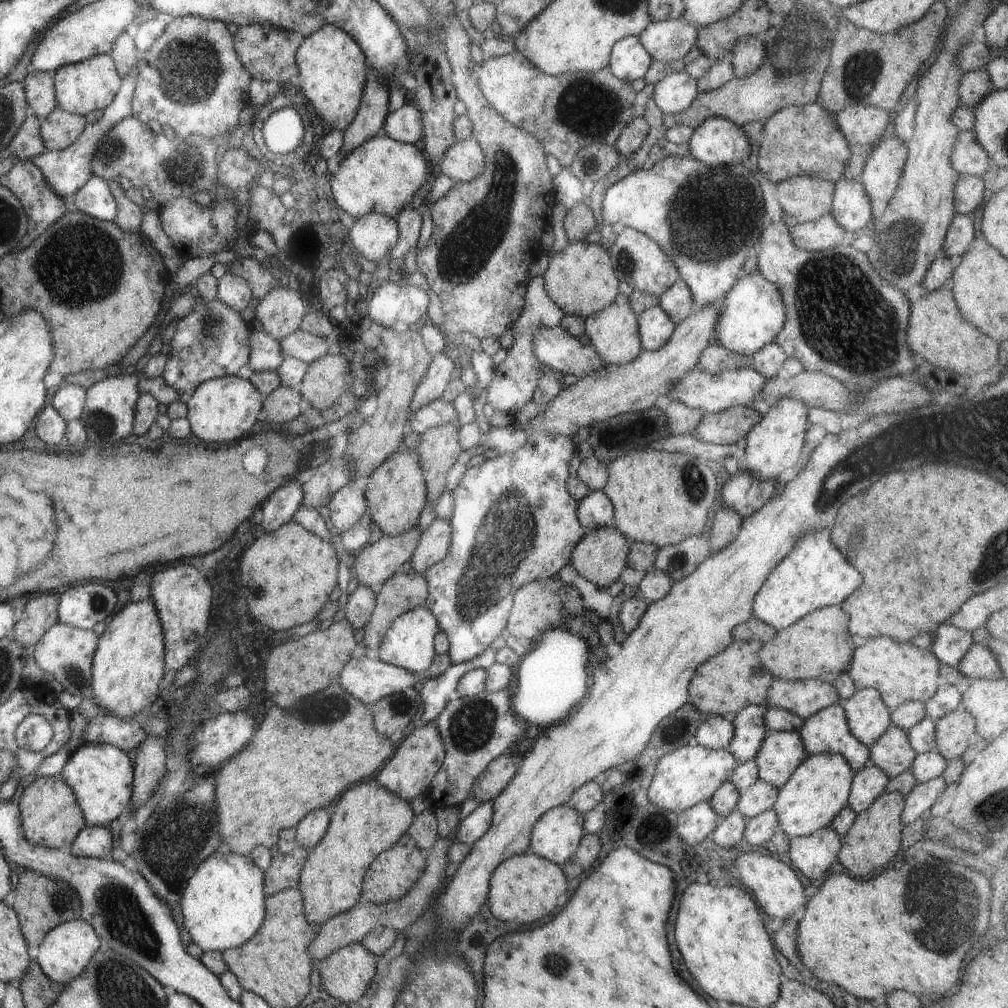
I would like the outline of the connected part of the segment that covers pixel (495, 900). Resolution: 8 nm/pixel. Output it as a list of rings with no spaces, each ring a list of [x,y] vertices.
[[[528,852],[511,856],[492,873],[487,906],[498,920],[504,922],[516,922],[520,926],[538,922],[556,910],[558,898],[566,893],[567,879],[560,865],[541,856]]]

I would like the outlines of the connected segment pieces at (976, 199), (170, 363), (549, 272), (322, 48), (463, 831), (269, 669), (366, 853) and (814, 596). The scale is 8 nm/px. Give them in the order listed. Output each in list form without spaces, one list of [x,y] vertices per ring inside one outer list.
[[[960,173],[954,187],[955,212],[971,215],[984,202],[984,181],[981,177]]]
[[[194,298],[195,307],[177,322],[170,341],[170,352],[161,374],[168,386],[185,397],[207,380],[234,375],[249,359],[248,337],[251,326],[240,317],[240,311],[216,299]]]
[[[588,241],[571,242],[560,252],[552,254],[546,272],[546,294],[566,314],[559,324],[570,336],[578,338],[585,334],[585,319],[610,306],[619,295],[619,278],[614,272],[608,248]]]
[[[328,23],[308,35],[295,54],[300,92],[308,99],[312,112],[330,122],[332,129],[344,132],[354,117],[365,91],[369,66],[358,43],[335,24]]]
[[[493,801],[480,803],[471,814],[460,820],[455,831],[455,840],[472,846],[490,828],[493,808]]]
[[[346,619],[332,620],[326,629],[319,630],[298,640],[286,640],[278,644],[266,660],[265,691],[280,708],[292,708],[298,700],[312,696],[334,682],[342,668],[352,658],[351,651],[359,643],[356,630]]]
[[[375,780],[360,782],[350,786],[336,802],[336,812],[331,816],[330,828],[324,838],[309,851],[299,878],[298,890],[302,895],[306,920],[313,925],[321,925],[329,918],[346,912],[358,903],[362,894],[364,875],[370,864],[382,851],[400,841],[400,837],[412,824],[415,817],[410,801],[400,798],[387,788],[380,786]]]
[[[829,528],[806,531],[790,554],[786,554],[782,562],[776,564],[776,568],[764,580],[764,586],[754,596],[752,610],[758,620],[768,622],[776,630],[782,630],[822,606],[842,604],[862,584],[858,570],[832,544],[830,531]]]

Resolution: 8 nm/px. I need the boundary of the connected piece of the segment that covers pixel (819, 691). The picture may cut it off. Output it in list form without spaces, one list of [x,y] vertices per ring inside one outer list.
[[[773,677],[767,692],[767,707],[793,712],[804,720],[841,701],[832,683],[818,679],[789,681]]]

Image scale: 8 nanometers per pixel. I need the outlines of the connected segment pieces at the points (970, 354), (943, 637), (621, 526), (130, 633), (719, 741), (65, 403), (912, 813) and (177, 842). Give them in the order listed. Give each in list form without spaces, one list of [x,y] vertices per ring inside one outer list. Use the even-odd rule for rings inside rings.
[[[949,286],[927,293],[911,306],[907,324],[907,346],[912,354],[924,356],[936,368],[952,370],[964,376],[984,372],[998,360],[998,342],[984,336],[978,328],[972,328],[956,308]],[[946,288],[946,290],[944,290]]]
[[[940,626],[933,636],[929,649],[942,665],[956,667],[968,649],[974,644],[971,633],[955,626]]]
[[[650,448],[632,450],[610,462],[607,473],[603,491],[613,504],[614,526],[632,542],[649,543],[659,549],[702,534],[708,512],[714,510],[714,502],[718,498],[718,480],[708,463],[687,454]]]
[[[151,598],[142,602],[132,602],[128,606],[119,606],[118,610],[110,617],[110,624],[106,626],[103,634],[99,636],[96,650],[93,654],[91,668],[91,696],[95,703],[106,713],[129,719],[140,712],[142,708],[154,704],[158,700],[160,682],[167,671],[164,662],[165,642],[163,630]]]
[[[722,715],[710,716],[698,725],[693,743],[707,749],[726,749],[733,734],[733,722]]]
[[[64,382],[58,387],[49,404],[67,422],[79,419],[86,402],[86,391],[81,385]]]
[[[942,777],[918,783],[905,796],[905,807],[901,814],[902,822],[907,825],[924,815],[934,802],[940,798],[948,785]]]
[[[210,776],[196,782],[194,788],[189,788],[174,806],[166,810],[156,808],[146,820],[144,829],[136,830],[131,837],[134,843],[129,854],[136,860],[140,874],[148,878],[154,892],[172,906],[182,944],[187,948],[192,938],[184,926],[180,896],[198,864],[208,854],[214,854],[216,848],[222,844],[218,836],[218,821],[214,808],[214,778]]]

